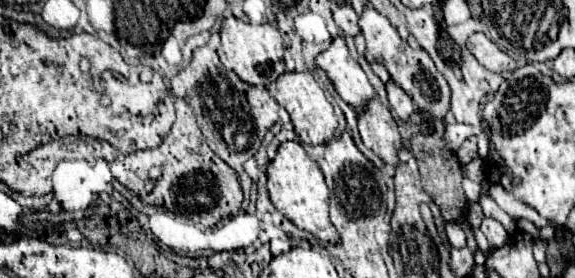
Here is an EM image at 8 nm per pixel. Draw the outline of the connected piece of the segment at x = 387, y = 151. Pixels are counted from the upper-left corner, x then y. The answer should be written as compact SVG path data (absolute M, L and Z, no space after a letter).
M373 98L367 110L359 116L359 132L363 144L371 148L385 164L399 164L399 150L403 148L399 124L393 120L389 108L377 98Z

